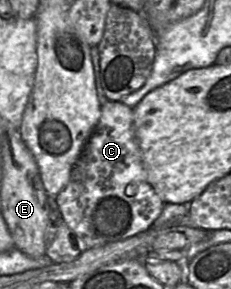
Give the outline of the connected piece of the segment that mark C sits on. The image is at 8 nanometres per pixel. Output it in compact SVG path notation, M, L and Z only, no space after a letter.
M109 101L102 107L99 122L72 168L67 185L55 196L55 201L62 220L74 232L84 249L123 241L152 227L165 204L148 181L137 142L133 109L120 101Z

